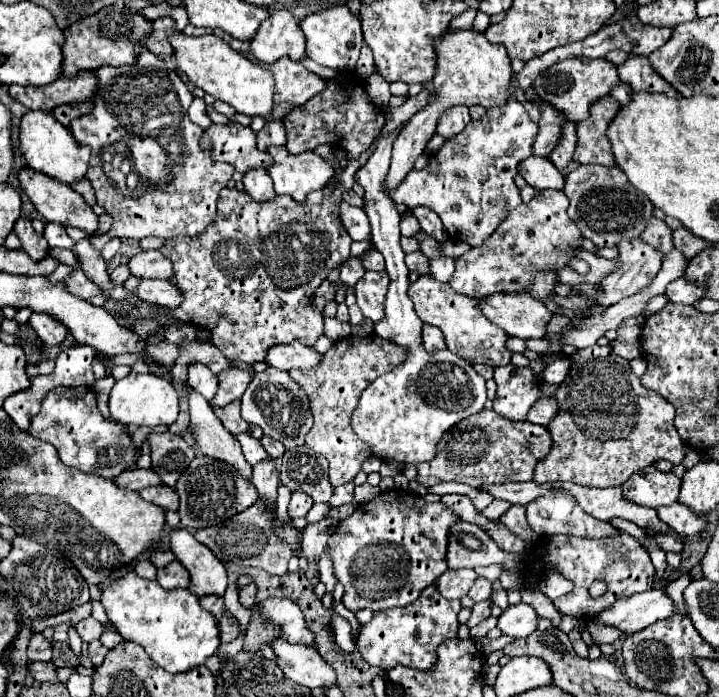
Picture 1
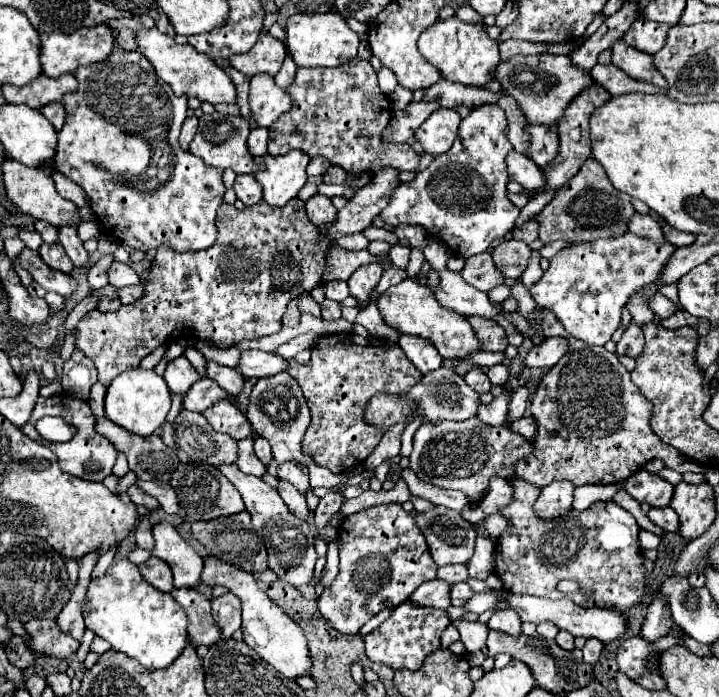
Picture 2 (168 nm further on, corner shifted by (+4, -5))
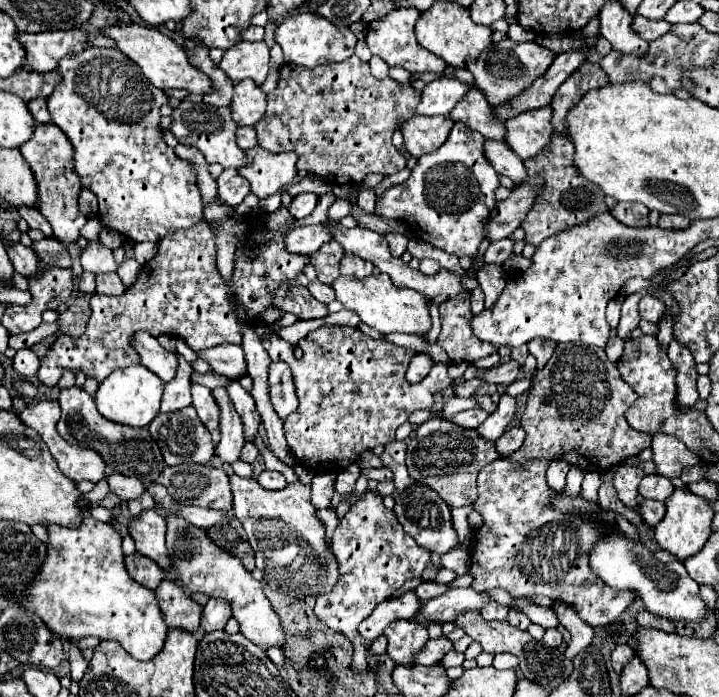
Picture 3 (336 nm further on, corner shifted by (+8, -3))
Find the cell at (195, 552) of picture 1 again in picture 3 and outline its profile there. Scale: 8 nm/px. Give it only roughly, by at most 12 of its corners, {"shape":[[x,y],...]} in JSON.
{"shape":[[142,510],[128,522],[138,554],[170,570],[164,518]]}

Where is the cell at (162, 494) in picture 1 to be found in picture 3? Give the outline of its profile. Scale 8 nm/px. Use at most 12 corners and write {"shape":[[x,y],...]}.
{"shape":[[112,472],[106,476],[110,492],[122,500],[138,498],[144,484]]}

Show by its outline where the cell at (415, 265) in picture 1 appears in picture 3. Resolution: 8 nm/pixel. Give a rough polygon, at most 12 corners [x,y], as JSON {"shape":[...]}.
{"shape":[[384,234],[390,254],[402,256],[408,238],[404,234]]}

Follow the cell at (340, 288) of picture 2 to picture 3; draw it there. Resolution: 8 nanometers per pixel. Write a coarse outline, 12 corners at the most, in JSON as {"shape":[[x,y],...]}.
{"shape":[[320,280],[310,282],[308,290],[318,302],[330,304],[334,290]]}

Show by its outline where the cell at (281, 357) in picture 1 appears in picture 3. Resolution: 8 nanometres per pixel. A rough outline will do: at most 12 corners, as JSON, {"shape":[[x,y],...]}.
{"shape":[[220,344],[198,352],[212,372],[246,372],[242,346]]}

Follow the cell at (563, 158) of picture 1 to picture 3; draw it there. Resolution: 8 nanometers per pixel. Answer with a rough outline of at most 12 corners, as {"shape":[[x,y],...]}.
{"shape":[[552,108],[506,122],[506,144],[522,160],[552,136]]}

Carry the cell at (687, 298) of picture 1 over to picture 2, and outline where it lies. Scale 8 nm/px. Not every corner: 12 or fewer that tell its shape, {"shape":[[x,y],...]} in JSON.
{"shape":[[660,292],[652,296],[650,308],[656,316],[668,318],[678,310]]}

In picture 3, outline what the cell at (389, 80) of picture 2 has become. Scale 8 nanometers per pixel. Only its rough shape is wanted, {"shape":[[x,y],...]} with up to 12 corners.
{"shape":[[372,56],[368,64],[376,78],[388,76],[388,64]]}

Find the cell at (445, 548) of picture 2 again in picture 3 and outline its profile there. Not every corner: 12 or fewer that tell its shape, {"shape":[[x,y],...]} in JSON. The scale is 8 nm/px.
{"shape":[[414,482],[398,492],[394,514],[430,552],[458,546],[450,506]]}

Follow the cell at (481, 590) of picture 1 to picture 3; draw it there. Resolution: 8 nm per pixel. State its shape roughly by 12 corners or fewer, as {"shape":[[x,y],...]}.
{"shape":[[422,582],[416,588],[420,600],[444,594],[448,586]]}

